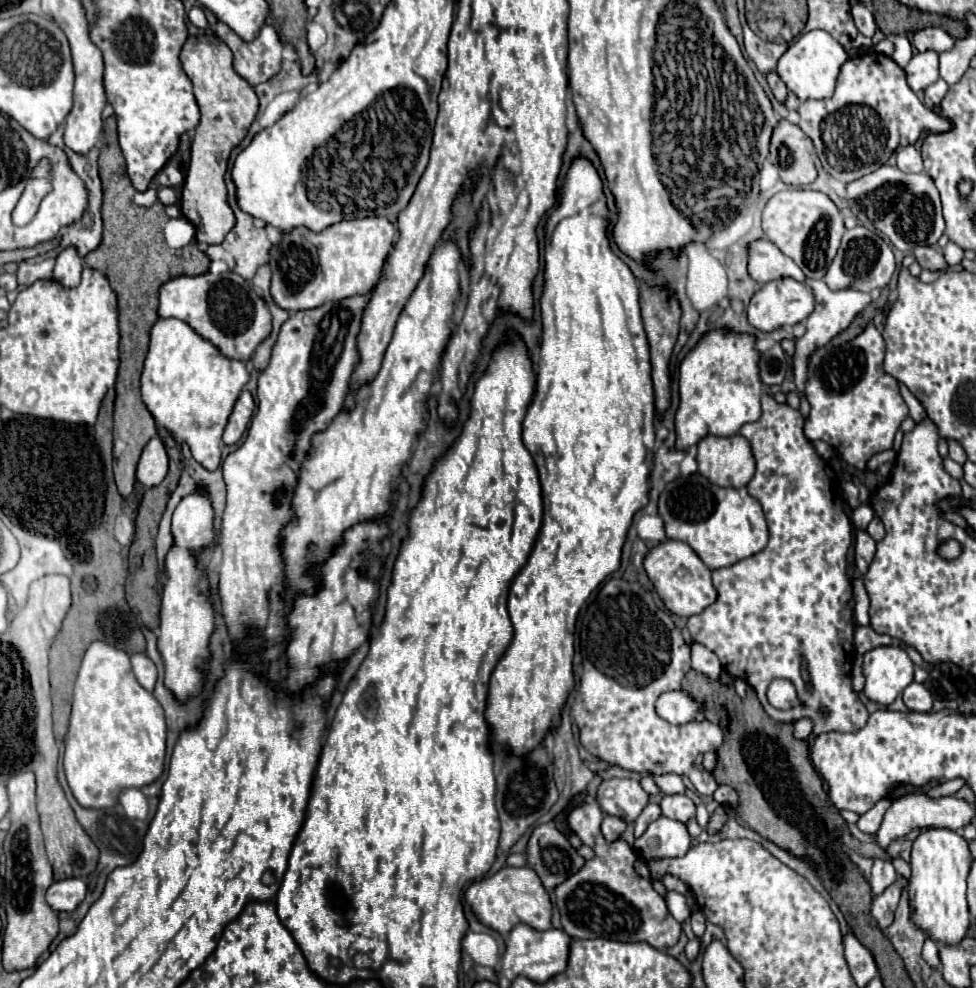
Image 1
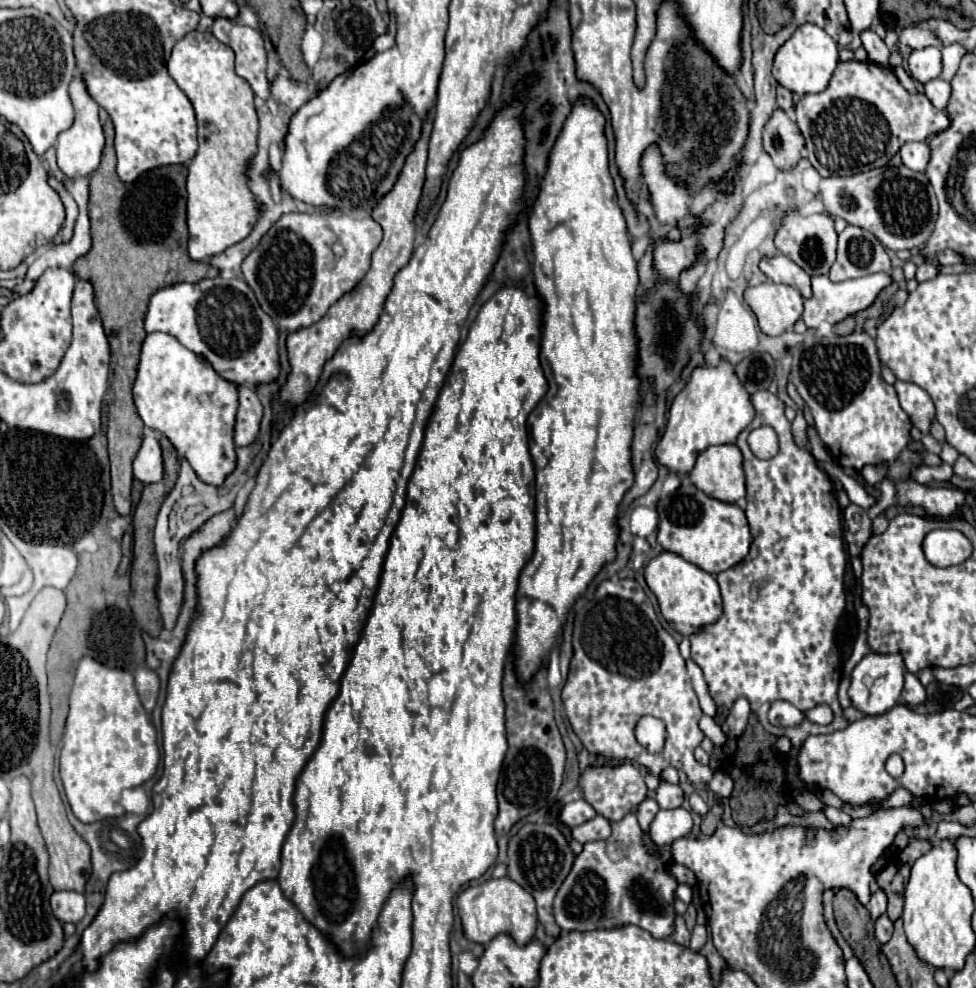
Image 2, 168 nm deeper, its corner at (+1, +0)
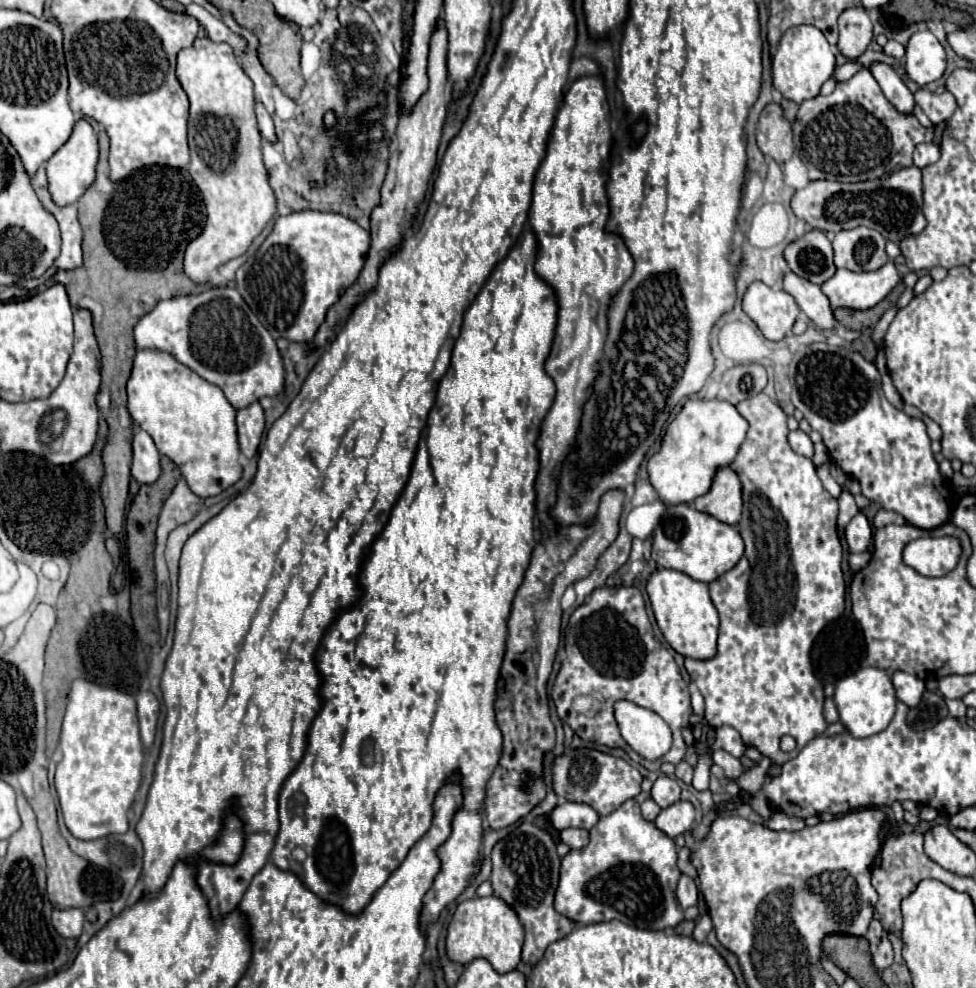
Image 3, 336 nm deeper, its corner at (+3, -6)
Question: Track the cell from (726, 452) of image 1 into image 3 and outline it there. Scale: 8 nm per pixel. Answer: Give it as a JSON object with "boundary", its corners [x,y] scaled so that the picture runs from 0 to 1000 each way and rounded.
{"boundary":[[[739,472],[731,482],[726,498],[716,502],[710,508],[710,512],[718,518],[726,518],[739,528],[755,530],[759,526],[759,514],[761,514],[759,496],[761,494],[757,482],[747,472]]]}

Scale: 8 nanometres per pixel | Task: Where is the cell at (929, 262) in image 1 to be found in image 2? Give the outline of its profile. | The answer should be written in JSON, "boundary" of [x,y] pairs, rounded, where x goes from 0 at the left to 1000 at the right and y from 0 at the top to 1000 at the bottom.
{"boundary":[[[946,265],[942,271],[940,271],[940,285],[948,285],[948,283],[954,283],[960,279],[960,269],[954,267],[954,265]]]}

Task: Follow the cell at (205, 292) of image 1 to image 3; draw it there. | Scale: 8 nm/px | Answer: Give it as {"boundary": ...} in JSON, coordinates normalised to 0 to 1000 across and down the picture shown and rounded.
{"boundary":[[[214,291],[200,300],[163,306],[138,330],[140,352],[175,356],[212,387],[224,391],[239,413],[251,413],[269,401],[284,401],[292,389],[292,372],[280,340],[263,324],[241,291]]]}

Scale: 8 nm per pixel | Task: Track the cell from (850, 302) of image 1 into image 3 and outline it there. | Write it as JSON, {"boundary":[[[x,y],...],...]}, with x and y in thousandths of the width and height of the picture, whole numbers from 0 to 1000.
{"boundary":[[[909,265],[894,275],[858,273],[847,285],[841,287],[843,298],[849,302],[851,314],[888,314],[901,308],[921,285],[915,265]]]}

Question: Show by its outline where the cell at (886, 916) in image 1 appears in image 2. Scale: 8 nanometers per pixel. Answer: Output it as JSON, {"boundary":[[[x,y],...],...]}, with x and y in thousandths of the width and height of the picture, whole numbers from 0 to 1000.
{"boundary":[[[905,925],[897,933],[897,949],[901,951],[901,955],[909,955],[913,951],[913,945],[915,945],[915,933],[911,931],[909,925]]]}

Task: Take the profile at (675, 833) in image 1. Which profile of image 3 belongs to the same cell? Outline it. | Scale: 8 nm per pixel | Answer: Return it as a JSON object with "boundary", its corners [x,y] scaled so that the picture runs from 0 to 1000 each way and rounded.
{"boundary":[[[696,810],[685,818],[677,820],[677,824],[671,828],[671,836],[685,848],[694,848],[696,844],[708,838],[710,828],[712,828],[712,818],[708,816],[708,812]]]}

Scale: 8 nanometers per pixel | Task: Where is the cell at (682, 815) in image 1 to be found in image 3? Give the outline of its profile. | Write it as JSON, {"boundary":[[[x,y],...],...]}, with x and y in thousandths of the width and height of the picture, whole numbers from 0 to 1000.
{"boundary":[[[675,785],[667,798],[667,808],[677,816],[677,818],[683,818],[688,814],[692,814],[696,810],[696,804],[698,804],[698,798],[696,794],[685,787],[685,785]]]}

